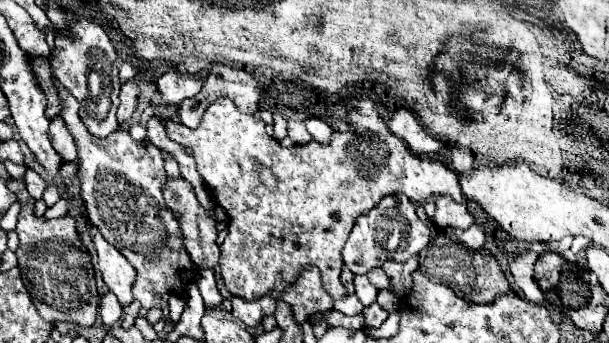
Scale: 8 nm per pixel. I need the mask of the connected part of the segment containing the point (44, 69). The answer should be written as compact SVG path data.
M30 57L30 67L34 71L34 77L40 85L40 89L46 95L46 101L50 103L50 107L46 107L48 117L52 119L52 115L60 115L60 99L56 99L56 87L52 83L52 73L50 73L50 63L46 57Z

